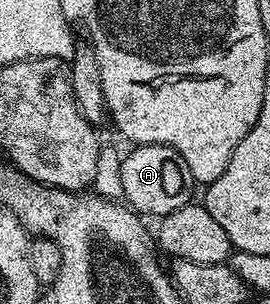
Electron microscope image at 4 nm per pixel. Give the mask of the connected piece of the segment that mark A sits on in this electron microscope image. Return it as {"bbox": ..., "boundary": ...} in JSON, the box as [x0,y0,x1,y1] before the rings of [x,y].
{"bbox":[120,145,194,219],"boundary":[[[138,145],[129,150],[128,154],[120,157],[122,191],[123,200],[135,212],[145,218],[159,219],[170,215],[170,211],[178,211],[178,207],[187,205],[193,200],[194,182],[190,175],[190,167],[186,167],[182,155],[178,155],[174,147]]]}

